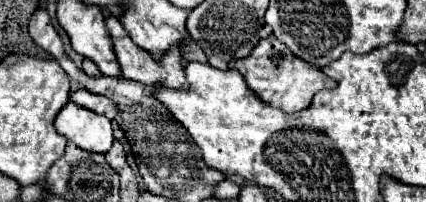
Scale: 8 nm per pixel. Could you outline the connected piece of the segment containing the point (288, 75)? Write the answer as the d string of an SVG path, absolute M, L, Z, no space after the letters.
M274 36L258 42L258 46L254 46L250 56L230 62L230 68L238 70L246 78L246 84L266 104L280 108L282 112L288 112L288 114L308 108L316 92L332 90L336 86L336 82L332 78L328 78L320 68L306 64L300 58L296 58L294 54L290 54L288 46L282 46L282 42L278 42L278 38L274 38Z

